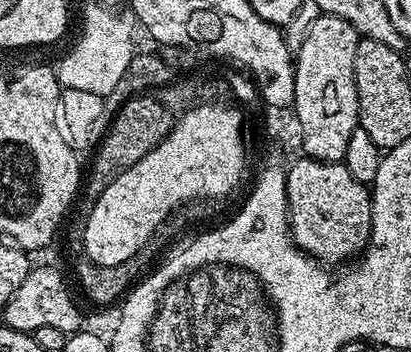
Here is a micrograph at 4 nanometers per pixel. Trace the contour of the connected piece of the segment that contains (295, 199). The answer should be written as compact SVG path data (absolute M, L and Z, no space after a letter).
M304 155L298 157L293 166L285 169L289 236L305 256L329 267L340 266L356 258L368 242L373 210L370 186L351 179L351 171L347 171L343 163L317 161Z

